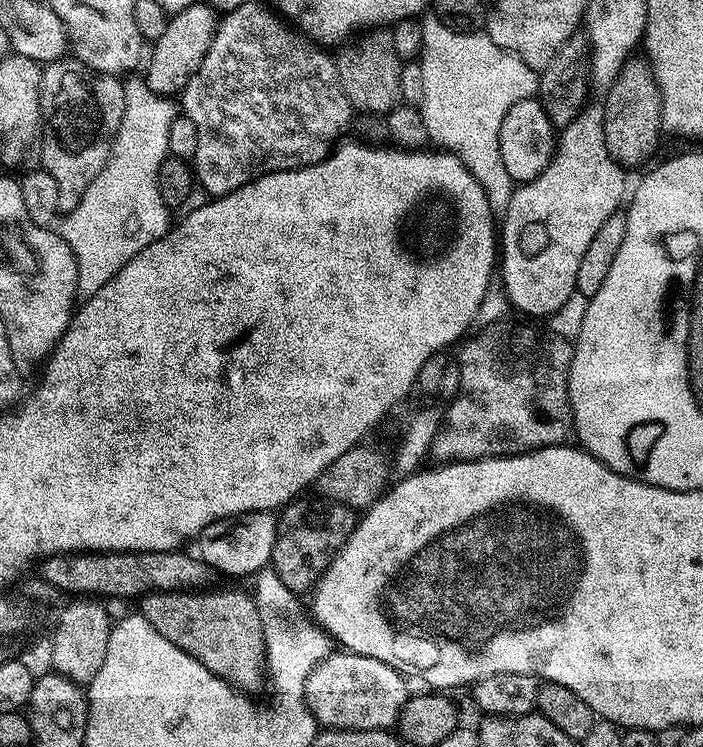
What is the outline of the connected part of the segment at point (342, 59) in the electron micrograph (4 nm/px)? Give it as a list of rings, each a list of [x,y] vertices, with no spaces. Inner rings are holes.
[[[368,30],[352,39],[349,39],[339,49],[341,52],[335,53],[334,56],[342,90],[353,109],[360,112],[386,114],[401,103],[400,69],[402,61],[398,58],[398,54],[394,54],[392,33],[388,30]]]

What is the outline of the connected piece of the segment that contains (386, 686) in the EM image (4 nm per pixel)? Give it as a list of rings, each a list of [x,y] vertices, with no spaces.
[[[340,650],[314,666],[304,683],[304,701],[308,703],[317,725],[324,728],[388,730],[399,721],[400,712],[410,695],[407,682],[400,676],[403,675],[391,664],[378,662],[378,658]]]

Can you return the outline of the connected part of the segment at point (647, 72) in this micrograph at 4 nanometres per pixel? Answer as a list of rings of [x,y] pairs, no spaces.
[[[639,54],[629,56],[606,92],[608,97],[602,105],[606,146],[621,166],[640,164],[651,156],[662,137],[662,98],[651,63]]]

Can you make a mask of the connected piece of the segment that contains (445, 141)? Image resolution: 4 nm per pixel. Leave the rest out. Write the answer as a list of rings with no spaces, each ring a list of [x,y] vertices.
[[[435,14],[425,15],[420,25],[422,50],[418,63],[422,66],[422,98],[418,107],[429,141],[459,157],[483,187],[488,201],[509,203],[514,182],[506,166],[502,166],[502,121],[510,106],[537,95],[537,69],[499,48],[487,34],[475,36],[477,33],[472,30],[449,28]]]

